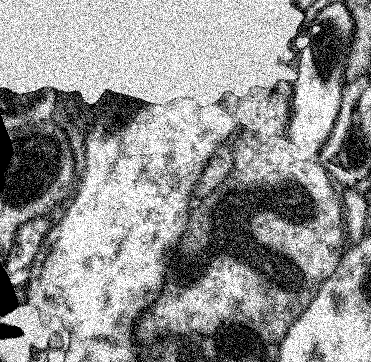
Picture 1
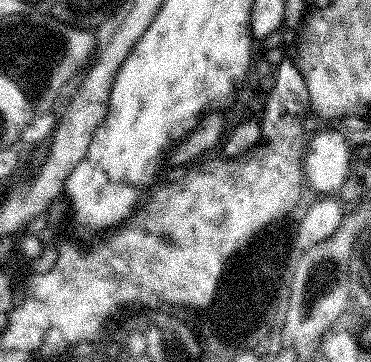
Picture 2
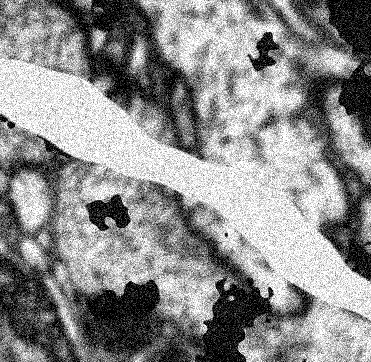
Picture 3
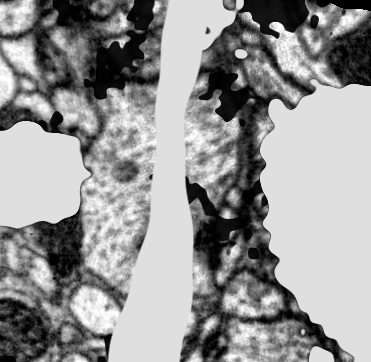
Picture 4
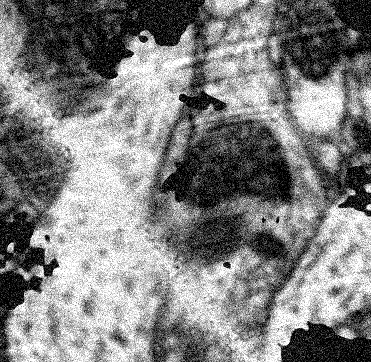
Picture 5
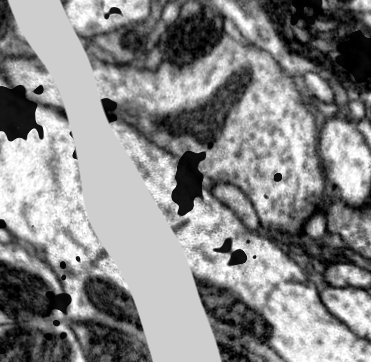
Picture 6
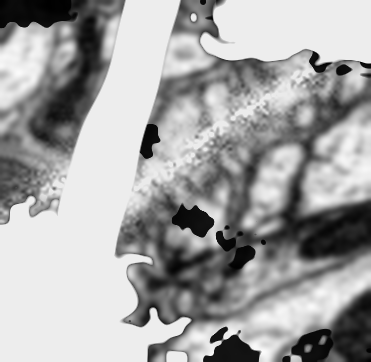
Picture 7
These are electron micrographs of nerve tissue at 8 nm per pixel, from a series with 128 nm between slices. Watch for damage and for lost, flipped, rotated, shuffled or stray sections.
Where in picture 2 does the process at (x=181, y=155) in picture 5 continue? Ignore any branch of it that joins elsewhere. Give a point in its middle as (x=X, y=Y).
(x=203, y=140)

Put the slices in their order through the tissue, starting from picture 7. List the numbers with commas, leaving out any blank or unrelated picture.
7, 4, 2, 3, 6, 1, 5

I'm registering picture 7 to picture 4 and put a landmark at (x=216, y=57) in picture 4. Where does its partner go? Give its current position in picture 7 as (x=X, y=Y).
(x=175, y=309)

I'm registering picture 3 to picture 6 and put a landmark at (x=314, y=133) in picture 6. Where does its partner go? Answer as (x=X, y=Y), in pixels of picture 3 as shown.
(x=51, y=206)

